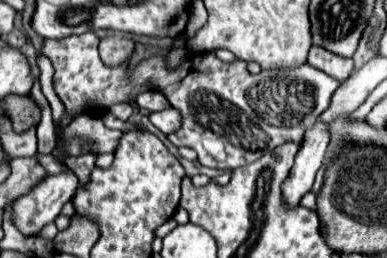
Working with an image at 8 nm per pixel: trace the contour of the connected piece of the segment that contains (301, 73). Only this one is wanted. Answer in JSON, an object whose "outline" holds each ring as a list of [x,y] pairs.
{"outline":[[[85,32],[81,36],[69,36],[63,40],[43,42],[41,54],[45,54],[55,68],[53,88],[65,106],[65,114],[61,116],[59,126],[65,128],[67,124],[71,124],[77,116],[85,112],[95,110],[97,114],[105,114],[113,104],[133,102],[141,92],[157,90],[169,100],[173,108],[181,112],[181,128],[171,132],[167,138],[175,146],[193,148],[199,156],[199,162],[207,168],[235,170],[239,166],[255,162],[265,152],[273,150],[275,146],[287,140],[301,140],[305,132],[317,122],[317,118],[329,108],[331,94],[339,88],[337,80],[313,68],[311,64],[301,64],[301,68],[289,68],[289,72],[281,72],[281,68],[269,68],[269,70],[261,70],[259,74],[251,74],[245,62],[225,64],[213,52],[203,52],[199,56],[183,60],[175,68],[167,66],[167,54],[149,56],[135,66],[131,66],[129,62],[123,62],[119,66],[105,66],[99,58],[97,46],[99,46],[99,36],[95,32]]]}

